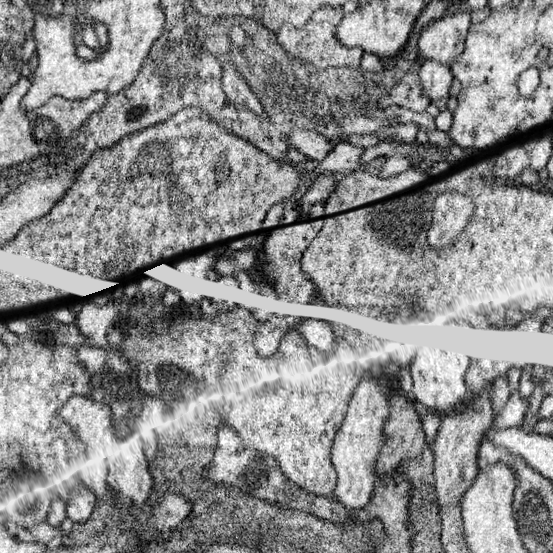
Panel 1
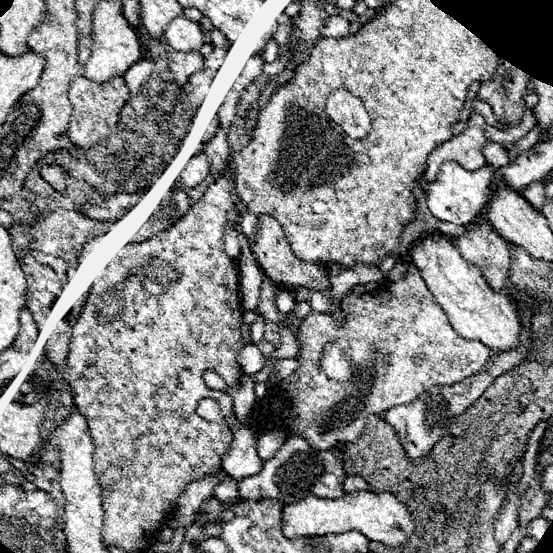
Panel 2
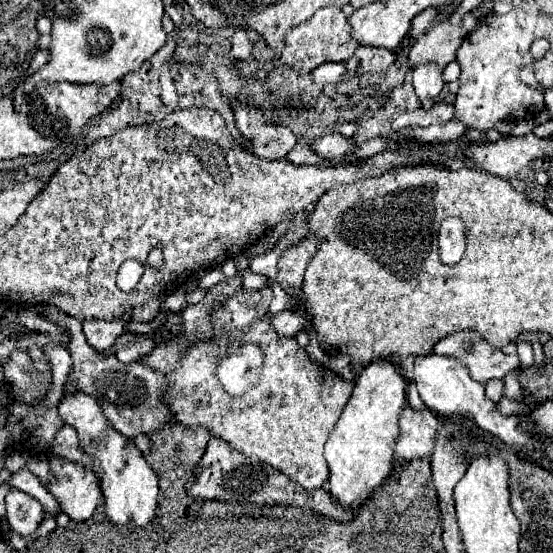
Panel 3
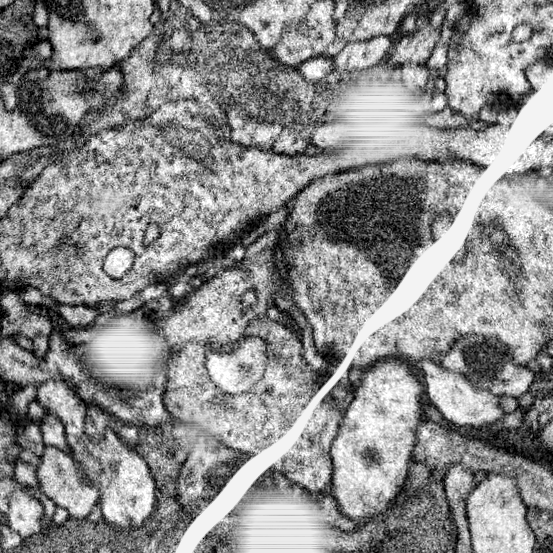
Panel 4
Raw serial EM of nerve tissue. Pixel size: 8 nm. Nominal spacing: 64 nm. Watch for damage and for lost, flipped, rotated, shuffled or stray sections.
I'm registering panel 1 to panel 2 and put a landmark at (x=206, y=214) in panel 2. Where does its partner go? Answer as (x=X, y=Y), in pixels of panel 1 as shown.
(x=291, y=176)

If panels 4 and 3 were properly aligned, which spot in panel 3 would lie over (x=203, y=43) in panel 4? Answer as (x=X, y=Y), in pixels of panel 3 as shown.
(x=214, y=52)

